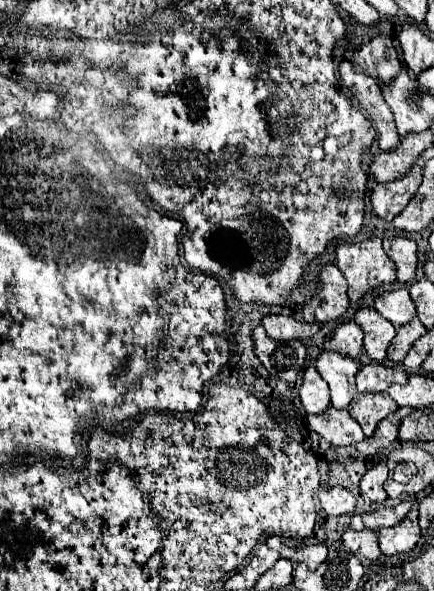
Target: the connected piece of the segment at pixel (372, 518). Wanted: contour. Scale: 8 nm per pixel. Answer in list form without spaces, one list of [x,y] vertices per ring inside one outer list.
[[[403,500],[395,506],[383,506],[377,508],[373,512],[365,512],[365,514],[353,514],[351,516],[351,526],[355,530],[363,530],[369,528],[373,532],[379,532],[385,526],[395,526],[397,522],[401,522],[405,518],[405,514],[409,512],[409,506],[413,506],[411,502]]]

